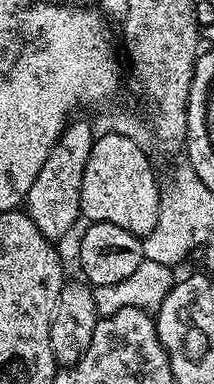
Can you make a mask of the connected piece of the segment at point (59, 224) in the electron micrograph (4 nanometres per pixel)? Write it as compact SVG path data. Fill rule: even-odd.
M71 120L58 136L52 151L48 151L48 159L44 159L44 167L40 167L40 175L36 175L28 191L24 211L49 241L61 242L61 237L80 221L80 187L84 179L84 167L88 167L88 155L95 140L96 132L88 122Z

